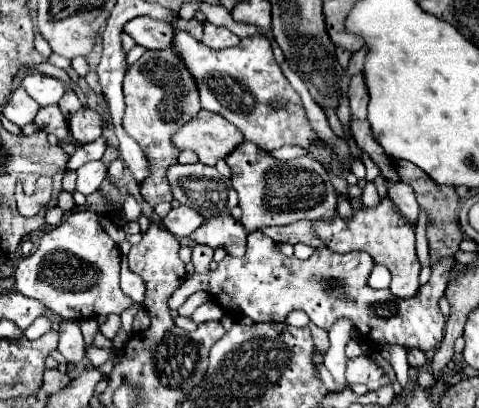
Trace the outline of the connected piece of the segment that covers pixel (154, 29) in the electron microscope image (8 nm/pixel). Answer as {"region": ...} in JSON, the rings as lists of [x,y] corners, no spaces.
{"region":[[[134,17],[124,25],[124,33],[132,35],[146,49],[168,49],[172,45],[172,25],[150,17]]]}

